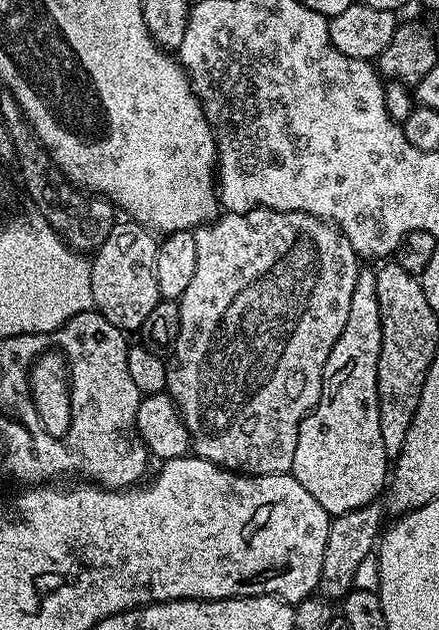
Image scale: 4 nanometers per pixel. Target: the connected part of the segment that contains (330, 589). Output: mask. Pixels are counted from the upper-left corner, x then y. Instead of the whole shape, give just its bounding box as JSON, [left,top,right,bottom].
[319,501,387,601]

